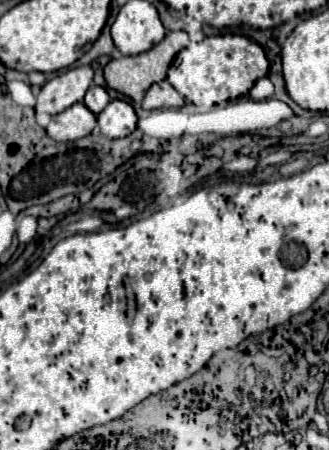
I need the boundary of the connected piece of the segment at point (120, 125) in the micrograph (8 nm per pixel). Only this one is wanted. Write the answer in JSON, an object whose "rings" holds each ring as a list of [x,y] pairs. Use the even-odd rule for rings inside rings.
{"rings":[[[112,100],[100,114],[98,126],[106,138],[124,138],[136,130],[136,112],[124,100]]]}

